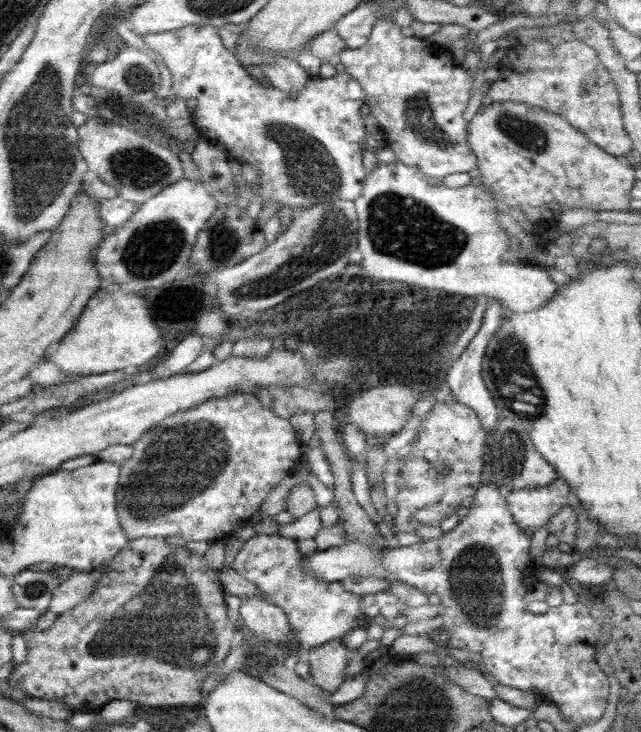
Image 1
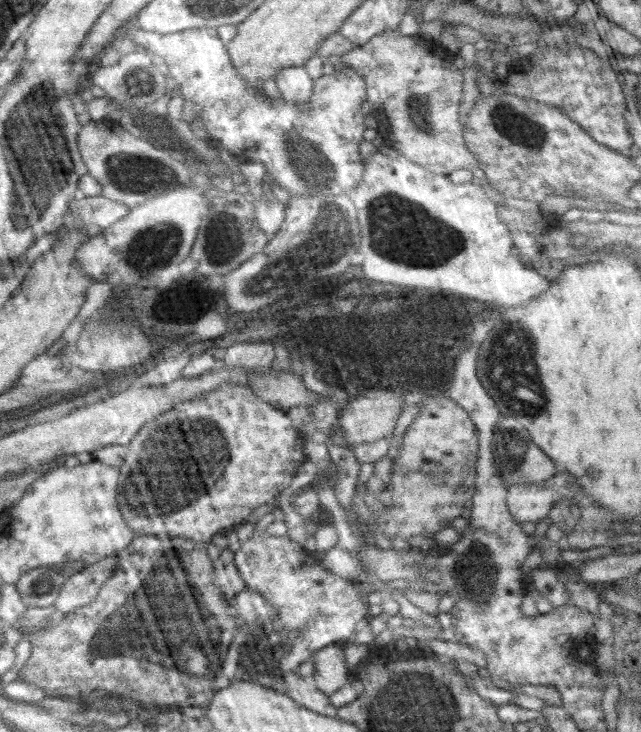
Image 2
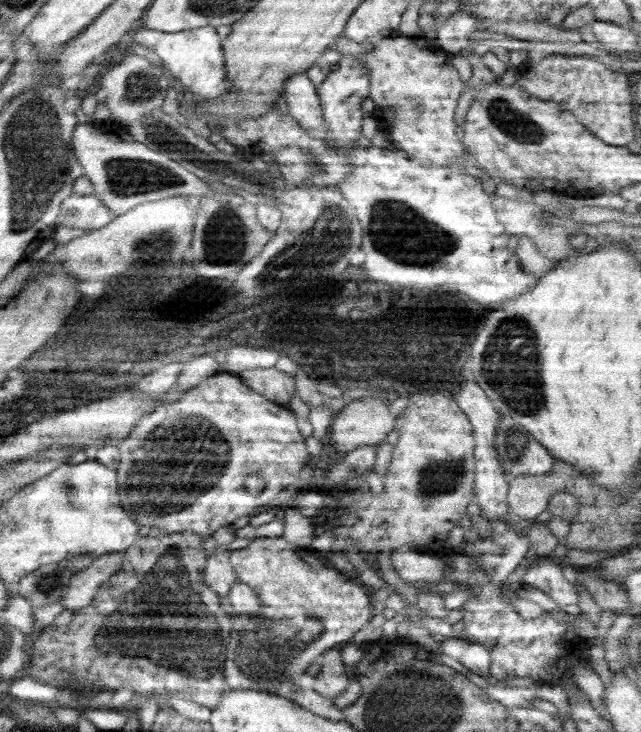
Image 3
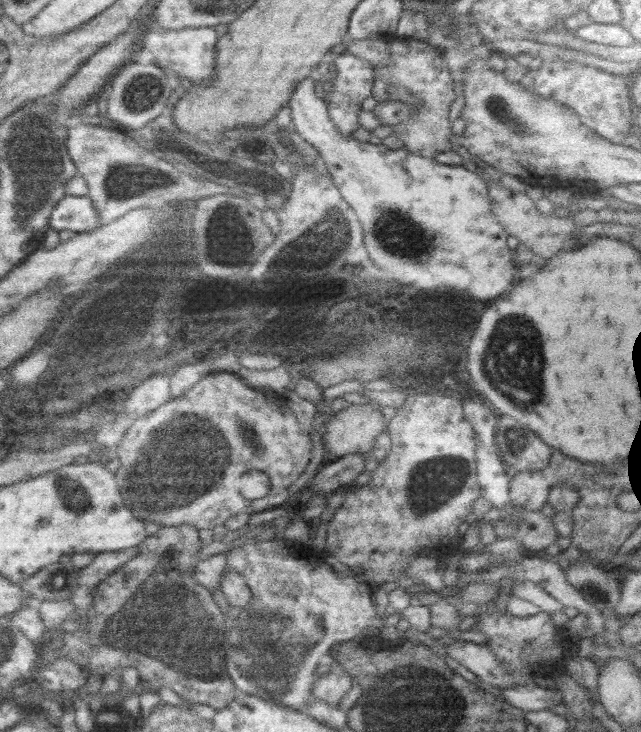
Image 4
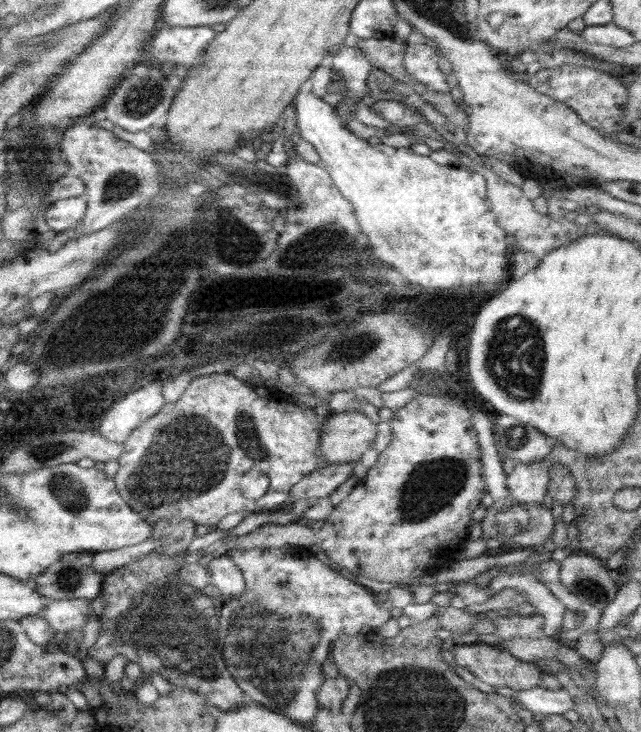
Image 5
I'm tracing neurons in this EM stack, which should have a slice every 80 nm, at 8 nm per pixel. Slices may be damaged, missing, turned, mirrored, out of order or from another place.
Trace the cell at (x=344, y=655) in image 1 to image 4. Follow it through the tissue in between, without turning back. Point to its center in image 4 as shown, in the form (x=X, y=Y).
(x=329, y=689)

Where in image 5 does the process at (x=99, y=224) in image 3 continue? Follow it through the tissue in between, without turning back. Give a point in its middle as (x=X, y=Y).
(x=62, y=215)

